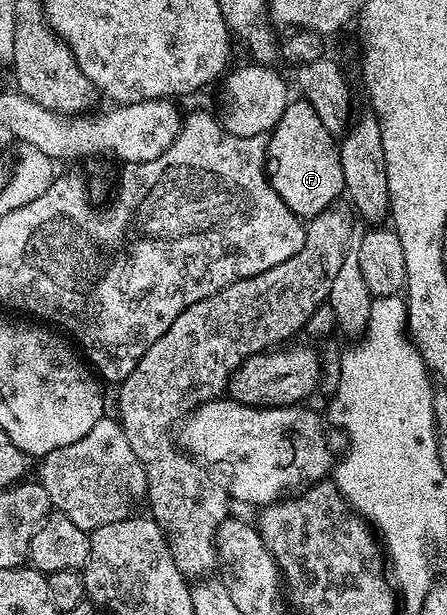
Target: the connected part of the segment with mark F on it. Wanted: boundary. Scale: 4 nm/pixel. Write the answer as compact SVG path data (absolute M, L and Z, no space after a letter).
M304 98L290 99L283 110L283 118L279 118L272 132L268 133L265 174L275 194L279 194L289 209L302 218L317 216L327 210L327 206L342 199L345 183L338 141Z

